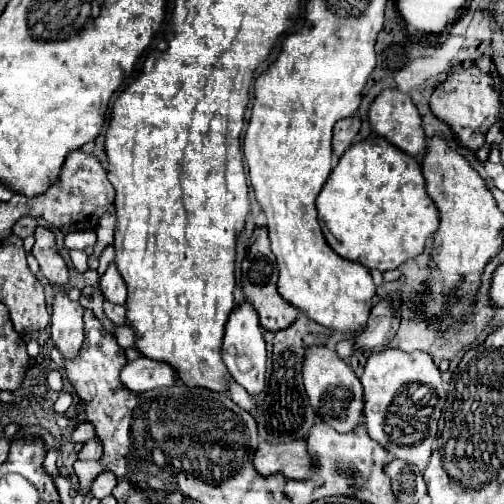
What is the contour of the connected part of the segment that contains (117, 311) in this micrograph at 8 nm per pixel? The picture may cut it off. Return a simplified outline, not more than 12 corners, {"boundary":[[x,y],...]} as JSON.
{"boundary":[[105,302],[105,314],[117,326],[127,326],[127,308]]}

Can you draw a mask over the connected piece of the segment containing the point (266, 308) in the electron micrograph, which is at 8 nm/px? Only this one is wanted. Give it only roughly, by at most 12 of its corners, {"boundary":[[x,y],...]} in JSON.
{"boundary":[[265,226],[249,238],[241,264],[245,300],[265,330],[295,322],[297,308],[277,292]]}

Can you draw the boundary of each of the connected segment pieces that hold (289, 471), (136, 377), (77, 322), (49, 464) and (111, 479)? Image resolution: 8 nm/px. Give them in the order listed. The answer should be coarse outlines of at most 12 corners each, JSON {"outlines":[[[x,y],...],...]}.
{"outlines":[[[305,438],[259,442],[253,464],[263,476],[305,480],[317,470]],[[145,358],[121,370],[133,392],[169,388],[179,382],[173,366]],[[55,296],[51,340],[63,358],[79,356],[85,308]],[[57,448],[47,453],[44,466],[51,477],[55,477],[58,469],[56,466],[59,455]],[[113,472],[95,478],[91,494],[99,500],[109,496],[117,486]]]}

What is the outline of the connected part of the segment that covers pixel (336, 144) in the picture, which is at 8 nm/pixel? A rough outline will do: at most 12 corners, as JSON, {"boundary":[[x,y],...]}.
{"boundary":[[357,116],[343,118],[333,130],[333,152],[341,156],[359,132]]}

